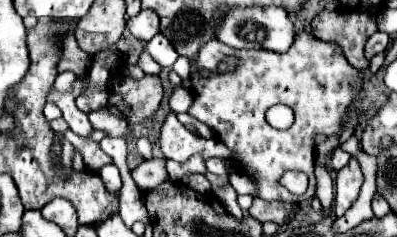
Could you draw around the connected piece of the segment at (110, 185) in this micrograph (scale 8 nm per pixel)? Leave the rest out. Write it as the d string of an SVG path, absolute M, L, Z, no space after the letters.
M108 164L100 168L99 172L107 190L119 197L122 181L118 168L114 164Z

